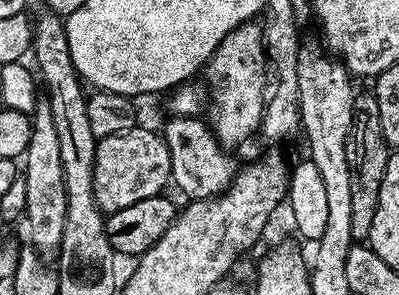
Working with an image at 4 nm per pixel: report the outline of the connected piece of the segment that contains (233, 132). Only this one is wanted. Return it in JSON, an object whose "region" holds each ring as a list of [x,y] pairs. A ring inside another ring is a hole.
{"region":[[[247,22],[232,30],[232,34],[216,46],[214,57],[204,69],[204,83],[208,89],[208,123],[223,146],[242,144],[262,127],[262,111],[268,91],[268,61],[266,44],[262,41],[263,25],[256,23]]]}

